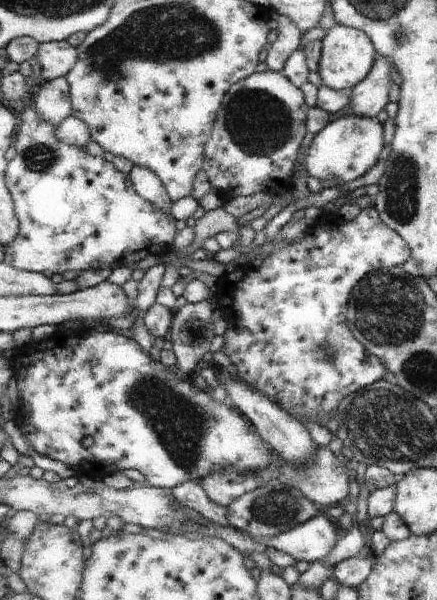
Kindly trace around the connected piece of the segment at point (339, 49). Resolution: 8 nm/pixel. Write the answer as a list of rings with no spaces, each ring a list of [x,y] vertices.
[[[335,25],[324,34],[320,42],[321,50],[318,62],[318,78],[323,86],[333,90],[352,90],[361,82],[370,71],[376,58],[372,42],[362,33],[362,30],[353,27]]]

